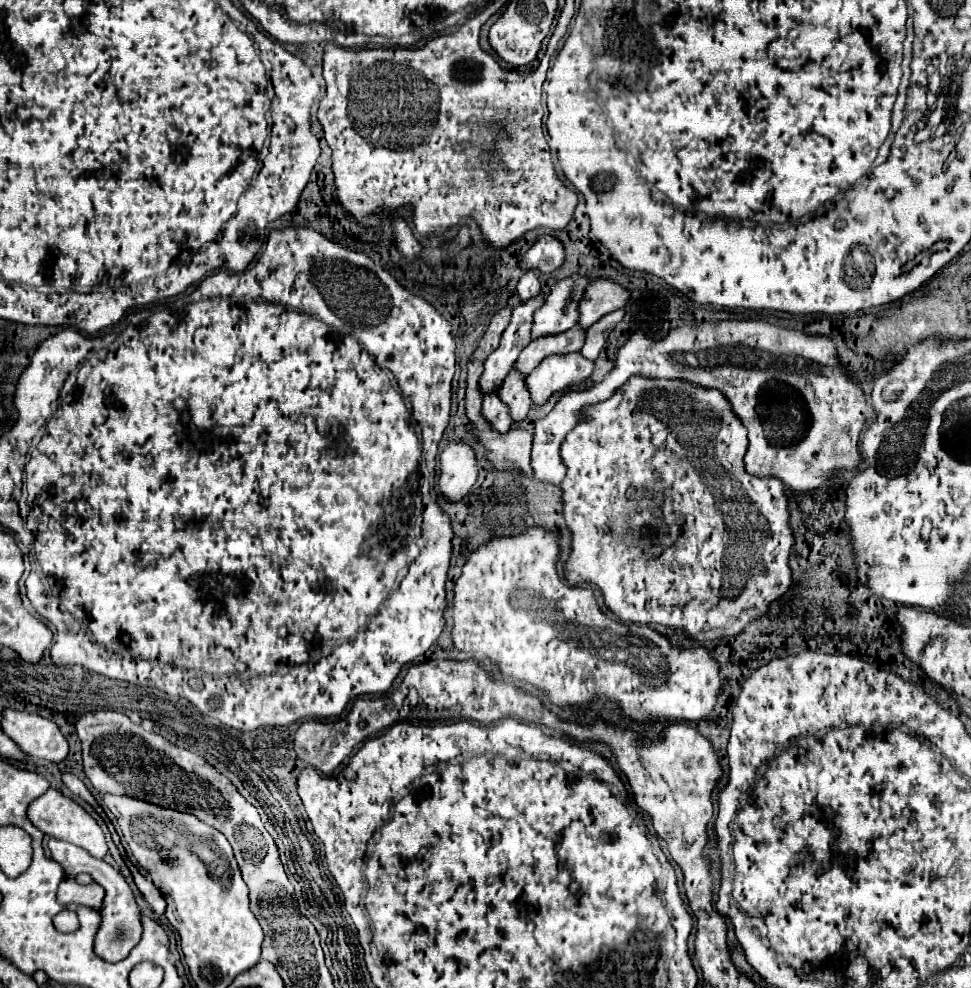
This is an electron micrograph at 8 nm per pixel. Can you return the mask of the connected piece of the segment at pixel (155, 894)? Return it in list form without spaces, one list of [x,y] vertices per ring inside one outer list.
[[[134,868],[134,882],[136,882],[136,886],[138,886],[138,890],[144,894],[144,898],[148,900],[148,904],[152,906],[152,910],[158,914],[158,916],[162,916],[164,914],[164,910],[166,910],[166,902],[164,902],[164,896],[162,896],[162,892],[144,876],[142,878],[142,874]]]

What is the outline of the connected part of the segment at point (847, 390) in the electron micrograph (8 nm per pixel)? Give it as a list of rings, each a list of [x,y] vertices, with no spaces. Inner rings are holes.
[[[718,320],[674,328],[660,340],[648,338],[644,332],[634,332],[620,346],[614,368],[604,376],[602,382],[586,390],[564,392],[554,406],[560,410],[550,410],[550,414],[538,420],[534,428],[532,470],[540,482],[560,484],[564,480],[566,468],[560,460],[560,444],[564,442],[564,436],[572,430],[572,426],[588,420],[588,416],[584,414],[588,406],[604,402],[612,392],[616,392],[616,388],[620,388],[626,380],[637,374],[648,378],[688,380],[692,384],[700,384],[702,388],[720,390],[732,404],[732,412],[748,430],[750,444],[744,456],[746,472],[762,478],[775,477],[794,496],[810,494],[816,488],[824,486],[828,478],[832,478],[838,470],[858,470],[862,464],[858,436],[870,418],[870,408],[862,388],[842,366],[834,340],[822,334],[806,334],[802,330],[782,328],[766,320]]]

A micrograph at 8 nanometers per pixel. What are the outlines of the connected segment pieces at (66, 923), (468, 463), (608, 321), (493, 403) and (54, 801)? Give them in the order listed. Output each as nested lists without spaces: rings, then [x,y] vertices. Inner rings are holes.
[[[62,910],[54,916],[54,928],[58,932],[64,932],[64,934],[74,932],[74,930],[78,930],[78,916],[70,910]]]
[[[454,440],[442,450],[440,462],[440,492],[450,500],[464,498],[478,476],[476,452],[464,440]]]
[[[624,308],[610,312],[608,316],[604,316],[604,320],[598,320],[596,324],[592,324],[592,328],[586,330],[586,344],[580,352],[588,356],[588,360],[596,360],[608,340],[608,334],[618,322],[622,322],[622,318],[624,318]]]
[[[494,388],[492,392],[488,392],[488,396],[484,396],[484,416],[494,424],[494,428],[498,432],[508,432],[512,418],[508,416],[508,406],[504,406],[504,402],[500,402],[498,396],[498,388]]]
[[[50,788],[46,794],[42,794],[40,798],[36,798],[30,804],[28,818],[32,820],[32,824],[36,828],[46,832],[48,836],[58,838],[58,840],[66,840],[70,844],[76,844],[76,846],[88,850],[94,858],[104,858],[104,854],[108,852],[108,846],[106,846],[106,840],[104,840],[104,832],[98,826],[98,822],[78,802],[74,802],[72,798],[64,796],[62,792],[54,790],[54,788]]]

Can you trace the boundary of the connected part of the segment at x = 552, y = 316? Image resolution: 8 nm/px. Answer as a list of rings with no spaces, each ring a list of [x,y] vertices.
[[[572,274],[564,280],[558,280],[550,294],[546,296],[546,302],[540,310],[534,314],[534,326],[532,326],[532,338],[546,336],[546,334],[558,334],[572,326],[576,326],[576,308],[580,304],[580,296],[584,294],[584,288],[590,284],[588,274]]]

